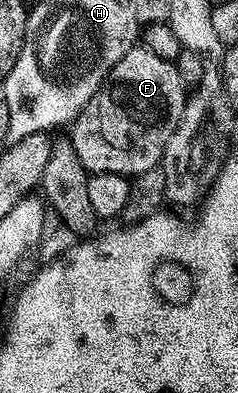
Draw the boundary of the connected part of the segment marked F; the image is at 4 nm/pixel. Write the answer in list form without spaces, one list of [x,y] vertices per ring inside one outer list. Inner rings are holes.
[[[145,47],[128,50],[124,59],[112,67],[96,96],[78,112],[72,122],[74,130],[68,133],[68,139],[74,145],[76,155],[87,174],[115,173],[133,179],[144,171],[159,168],[166,144],[170,142],[171,135],[184,115],[187,96],[188,87],[180,79],[180,71],[175,62],[160,59],[160,55],[152,55],[152,51]]]

